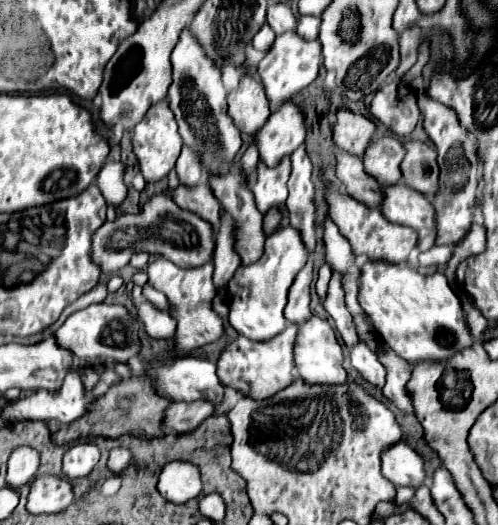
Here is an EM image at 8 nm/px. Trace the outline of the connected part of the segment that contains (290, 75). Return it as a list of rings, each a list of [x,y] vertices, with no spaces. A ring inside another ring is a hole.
[[[265,23],[262,29],[258,31],[258,35],[254,37],[252,46],[262,56],[266,54],[266,57],[262,61],[252,61],[257,60],[257,56],[254,59],[247,57],[246,64],[247,66],[249,65],[248,67],[257,67],[260,62],[260,65],[258,65],[258,73],[260,73],[262,83],[266,87],[266,95],[270,99],[272,111],[278,105],[282,105],[290,95],[294,95],[300,89],[308,87],[316,79],[316,75],[318,75],[318,69],[320,69],[320,43],[318,41],[304,41],[304,39],[298,37],[296,31],[286,31],[286,33],[276,36],[271,27]],[[272,43],[274,43],[274,47],[272,47]],[[270,61],[276,61],[276,63],[272,65]]]

